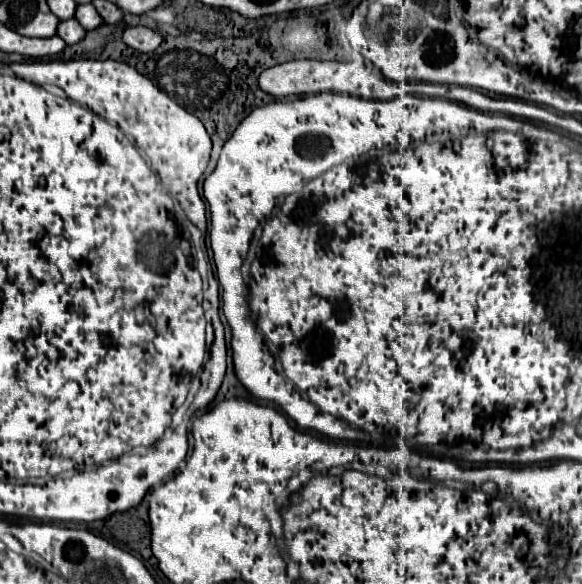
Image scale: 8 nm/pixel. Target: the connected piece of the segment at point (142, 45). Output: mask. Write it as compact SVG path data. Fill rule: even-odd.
M128 27L124 31L124 41L140 53L150 53L162 45L164 37L150 27Z

